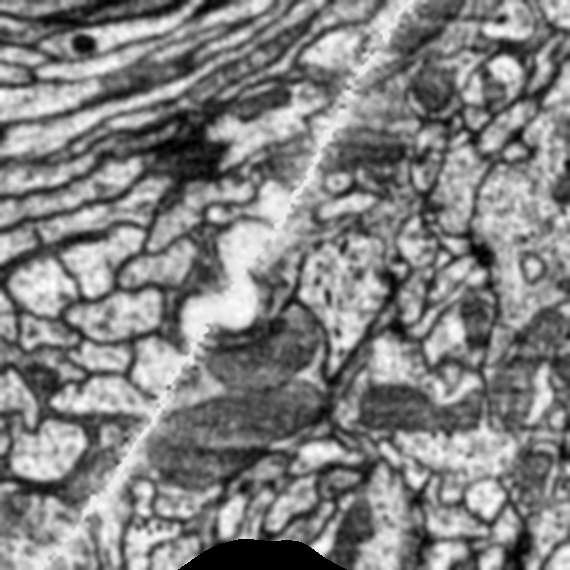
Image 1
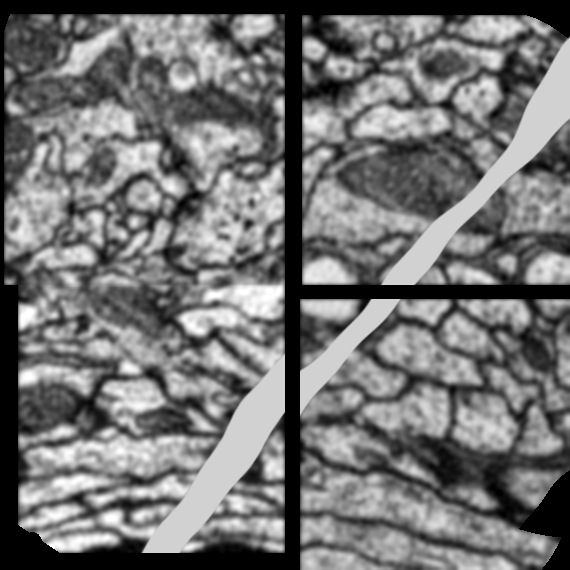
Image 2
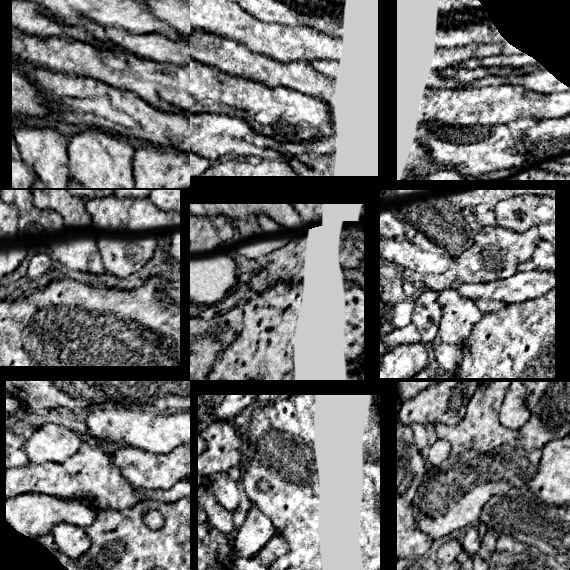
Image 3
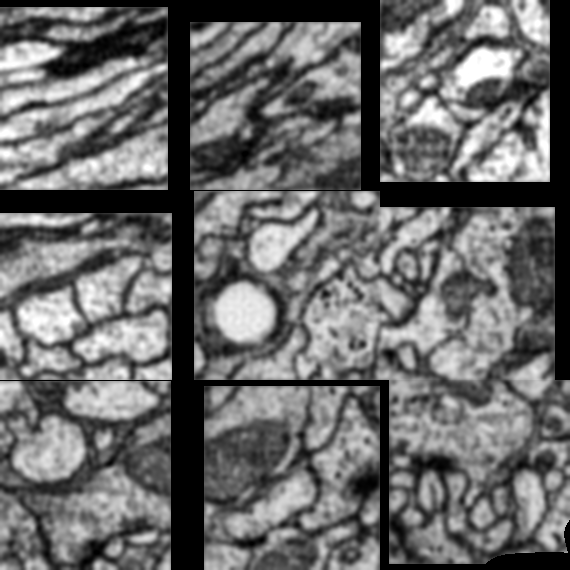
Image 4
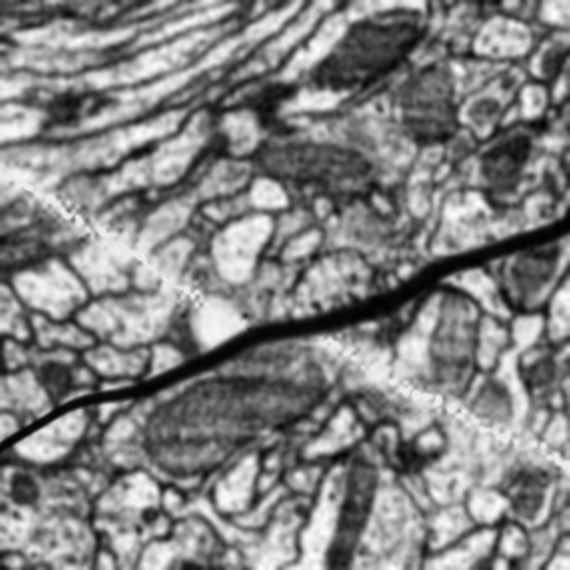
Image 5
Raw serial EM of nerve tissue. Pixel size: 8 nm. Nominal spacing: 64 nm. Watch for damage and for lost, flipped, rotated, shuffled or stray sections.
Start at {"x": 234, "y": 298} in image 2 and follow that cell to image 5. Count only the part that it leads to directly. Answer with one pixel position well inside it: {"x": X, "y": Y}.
{"x": 237, "y": 251}

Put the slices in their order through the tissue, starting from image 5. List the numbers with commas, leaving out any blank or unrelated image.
5, 1, 3, 2, 4

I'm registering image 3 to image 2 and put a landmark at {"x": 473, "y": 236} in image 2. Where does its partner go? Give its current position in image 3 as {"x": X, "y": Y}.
{"x": 65, "y": 304}

